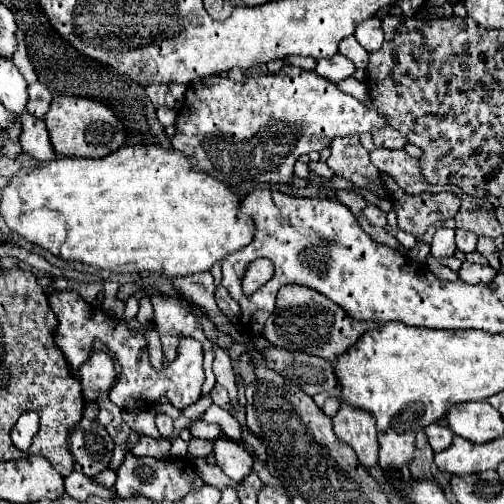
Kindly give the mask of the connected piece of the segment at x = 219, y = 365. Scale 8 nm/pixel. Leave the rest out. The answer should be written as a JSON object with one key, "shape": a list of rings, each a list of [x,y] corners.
{"shape":[[[214,352],[214,354],[213,372],[216,382],[226,388],[231,401],[235,401],[237,399],[237,389],[231,360],[226,352]]]}

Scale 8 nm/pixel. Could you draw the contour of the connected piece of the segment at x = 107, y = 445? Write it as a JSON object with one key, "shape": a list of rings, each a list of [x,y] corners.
{"shape":[[[82,419],[70,433],[70,453],[74,457],[74,471],[96,477],[98,473],[110,467],[114,451],[114,441],[108,431],[98,425]]]}

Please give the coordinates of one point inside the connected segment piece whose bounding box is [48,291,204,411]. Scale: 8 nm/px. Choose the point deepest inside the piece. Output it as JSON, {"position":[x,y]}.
{"position":[139,386]}

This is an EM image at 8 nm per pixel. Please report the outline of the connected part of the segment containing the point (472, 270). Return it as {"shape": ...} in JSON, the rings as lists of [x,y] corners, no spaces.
{"shape":[[[464,261],[462,267],[458,269],[460,281],[464,281],[468,285],[488,283],[490,277],[494,277],[494,275],[496,275],[496,271],[490,265],[476,265],[476,263],[468,263],[468,261]]]}

